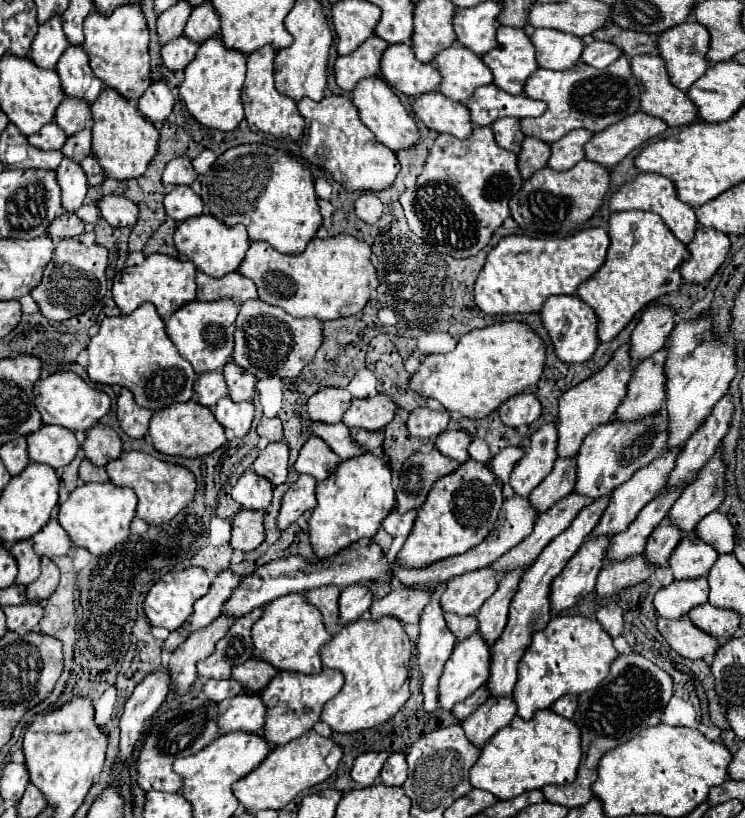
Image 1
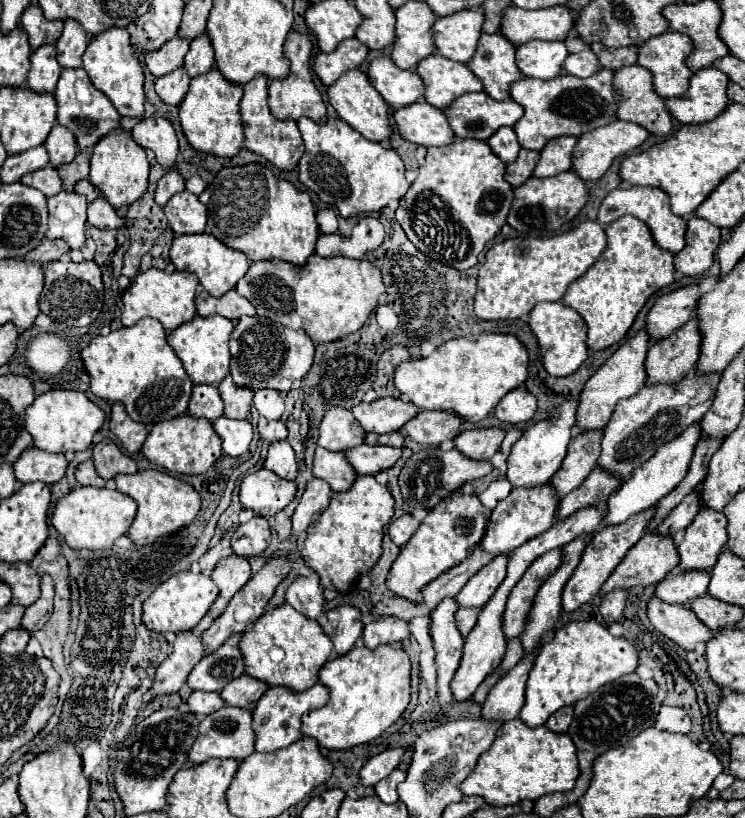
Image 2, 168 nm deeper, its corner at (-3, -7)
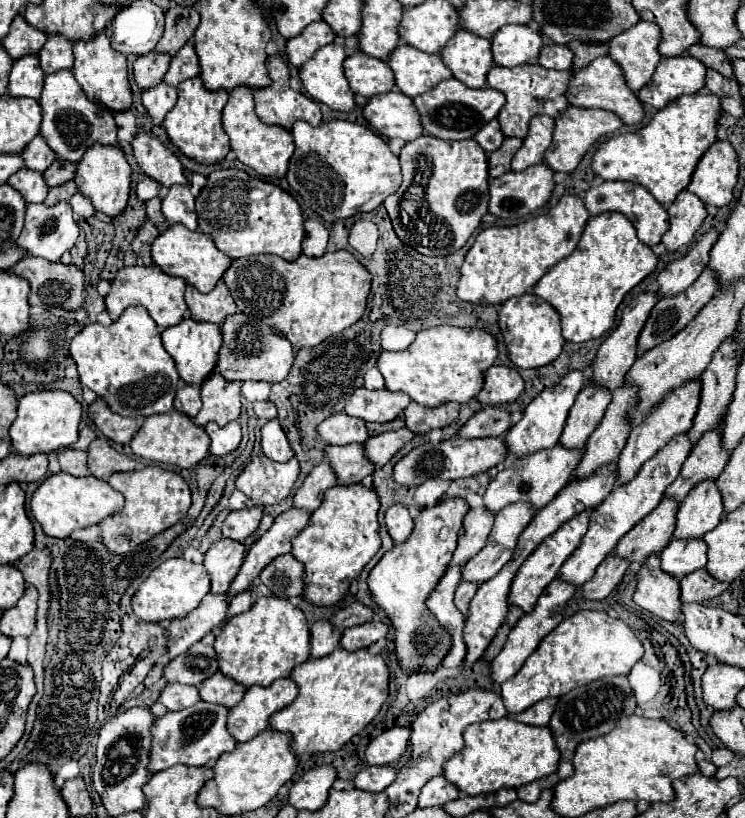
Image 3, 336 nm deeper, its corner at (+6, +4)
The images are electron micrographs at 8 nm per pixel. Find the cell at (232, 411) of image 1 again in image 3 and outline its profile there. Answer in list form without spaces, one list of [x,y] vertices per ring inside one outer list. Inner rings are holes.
[[[215,421],[205,425],[207,435],[211,437],[211,447],[209,453],[213,455],[227,455],[231,451],[235,451],[241,443],[241,427],[237,421],[231,421],[227,425],[217,425]]]

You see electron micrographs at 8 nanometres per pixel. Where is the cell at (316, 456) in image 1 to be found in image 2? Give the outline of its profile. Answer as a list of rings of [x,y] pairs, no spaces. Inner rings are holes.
[[[316,448],[314,454],[314,468],[312,468],[316,478],[326,480],[334,492],[344,492],[348,490],[354,480],[356,480],[356,470],[348,464],[346,456],[340,452],[330,452],[324,448]]]

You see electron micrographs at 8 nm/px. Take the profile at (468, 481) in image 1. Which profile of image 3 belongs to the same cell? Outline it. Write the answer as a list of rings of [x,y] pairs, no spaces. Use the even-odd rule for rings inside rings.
[[[447,497],[435,507],[421,509],[407,541],[385,553],[369,573],[367,583],[373,593],[373,601],[387,611],[395,625],[395,653],[405,671],[415,671],[415,667],[429,667],[435,671],[443,653],[447,653],[447,645],[451,645],[451,637],[447,637],[447,631],[439,625],[439,621],[435,621],[425,599],[435,589],[455,553],[459,529],[467,511],[469,503],[463,497]]]

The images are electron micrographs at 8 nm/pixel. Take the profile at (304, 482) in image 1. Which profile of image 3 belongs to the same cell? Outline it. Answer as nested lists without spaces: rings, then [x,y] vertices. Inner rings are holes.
[[[327,461],[319,463],[317,467],[313,467],[309,471],[309,475],[305,477],[305,481],[297,489],[297,493],[293,497],[293,507],[295,509],[301,509],[301,511],[313,513],[321,505],[323,493],[329,487],[333,487],[335,483],[337,483],[337,477],[335,477],[333,469],[329,469]]]

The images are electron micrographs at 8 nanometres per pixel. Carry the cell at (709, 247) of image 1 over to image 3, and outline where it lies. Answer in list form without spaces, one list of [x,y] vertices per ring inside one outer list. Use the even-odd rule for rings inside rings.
[[[683,191],[679,193],[677,201],[667,209],[667,213],[669,213],[671,227],[661,239],[665,249],[675,253],[691,247],[695,241],[695,233],[699,231],[699,227],[707,217],[705,205],[693,193]]]

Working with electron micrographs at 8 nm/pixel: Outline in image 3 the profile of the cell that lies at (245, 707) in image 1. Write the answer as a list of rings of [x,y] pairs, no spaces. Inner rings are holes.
[[[197,701],[189,709],[181,709],[181,711],[159,717],[159,723],[153,729],[155,745],[151,747],[151,761],[149,761],[151,773],[169,769],[177,763],[195,765],[195,767],[209,765],[209,763],[215,763],[223,753],[235,749],[237,739],[231,737],[227,729],[227,715],[229,715],[229,709],[223,705]]]

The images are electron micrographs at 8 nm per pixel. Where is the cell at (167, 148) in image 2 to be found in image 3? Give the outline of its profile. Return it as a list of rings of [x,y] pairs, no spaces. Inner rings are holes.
[[[139,131],[133,137],[131,147],[145,175],[153,177],[163,187],[169,187],[175,183],[187,185],[187,177],[183,175],[183,167],[177,155],[159,137],[155,137],[153,133]]]

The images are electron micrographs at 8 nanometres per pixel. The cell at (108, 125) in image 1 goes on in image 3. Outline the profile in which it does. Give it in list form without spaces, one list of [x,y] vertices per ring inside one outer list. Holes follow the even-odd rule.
[[[95,143],[95,145],[91,145],[91,149],[87,149],[87,153],[77,163],[77,173],[75,173],[73,181],[77,183],[79,191],[85,193],[85,197],[89,197],[93,201],[97,211],[101,211],[109,217],[115,217],[125,209],[127,199],[129,199],[131,165],[129,165],[121,147]]]

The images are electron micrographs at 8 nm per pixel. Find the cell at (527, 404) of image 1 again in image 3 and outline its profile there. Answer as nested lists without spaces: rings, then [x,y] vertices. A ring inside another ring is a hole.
[[[493,365],[485,373],[485,385],[477,395],[477,401],[483,405],[499,407],[505,403],[513,403],[523,393],[523,379],[517,369],[509,369],[505,365]]]

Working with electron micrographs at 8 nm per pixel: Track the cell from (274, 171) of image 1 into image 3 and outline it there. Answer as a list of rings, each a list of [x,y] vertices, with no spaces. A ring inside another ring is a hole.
[[[229,167],[229,169],[215,169],[207,177],[207,185],[201,189],[201,193],[195,199],[197,217],[199,217],[199,231],[209,233],[215,241],[215,245],[227,253],[231,259],[249,257],[257,253],[273,253],[283,257],[285,261],[295,261],[301,255],[301,241],[305,237],[303,227],[303,213],[299,203],[279,185],[263,181],[259,177],[247,175],[247,171]]]

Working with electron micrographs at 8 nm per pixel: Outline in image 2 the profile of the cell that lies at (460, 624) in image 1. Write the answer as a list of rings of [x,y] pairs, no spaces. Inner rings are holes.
[[[460,608],[460,610],[456,612],[456,624],[458,624],[458,630],[462,632],[464,638],[466,638],[468,632],[474,628],[474,624],[476,624],[476,620],[478,620],[478,612],[480,612],[480,610],[476,610],[476,608]]]

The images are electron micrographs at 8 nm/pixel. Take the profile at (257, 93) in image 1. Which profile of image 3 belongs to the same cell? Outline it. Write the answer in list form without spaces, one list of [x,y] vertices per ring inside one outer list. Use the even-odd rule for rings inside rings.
[[[247,85],[231,89],[229,101],[223,109],[223,129],[227,131],[231,149],[237,153],[239,161],[265,177],[283,177],[287,173],[287,163],[293,155],[293,135],[287,129],[281,129],[279,125],[267,125],[257,117],[253,91],[247,89]]]

